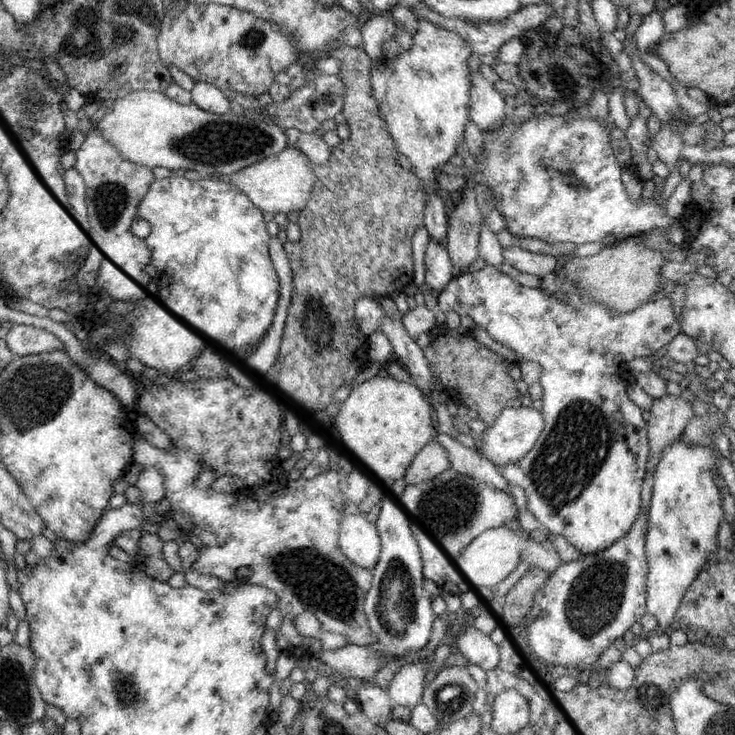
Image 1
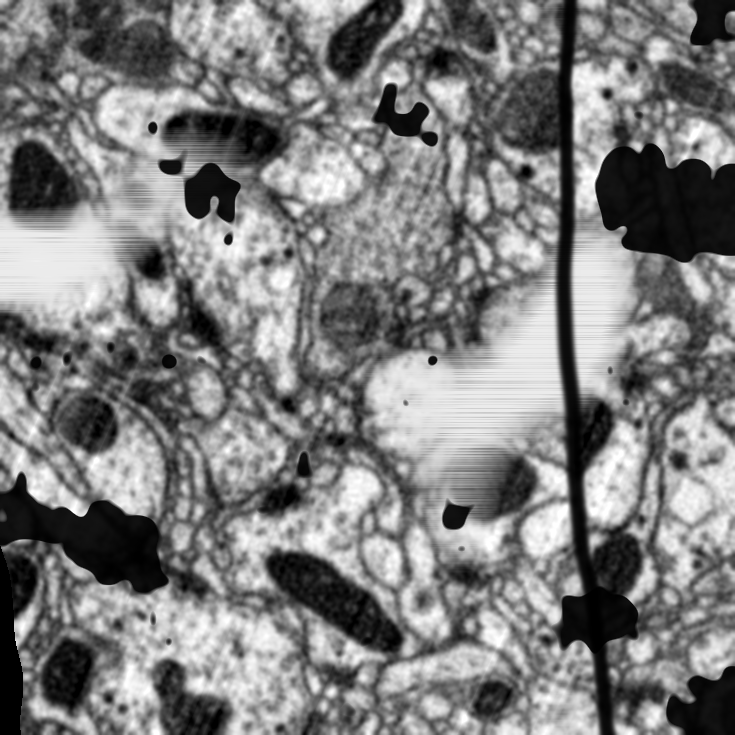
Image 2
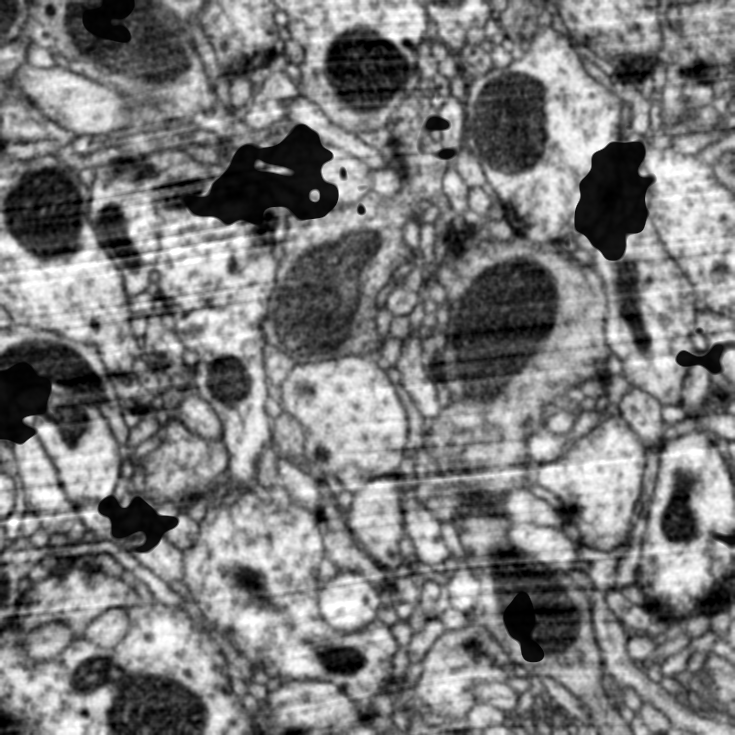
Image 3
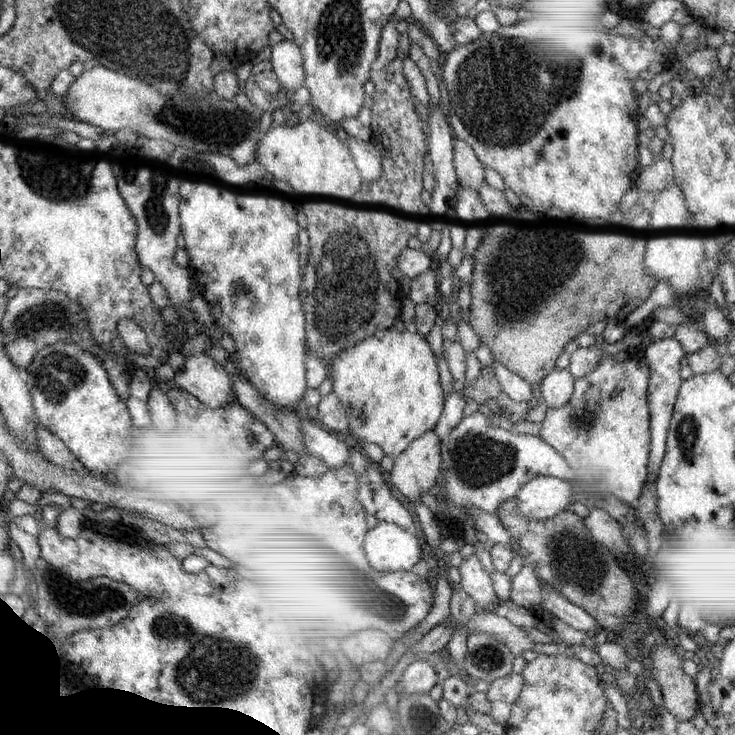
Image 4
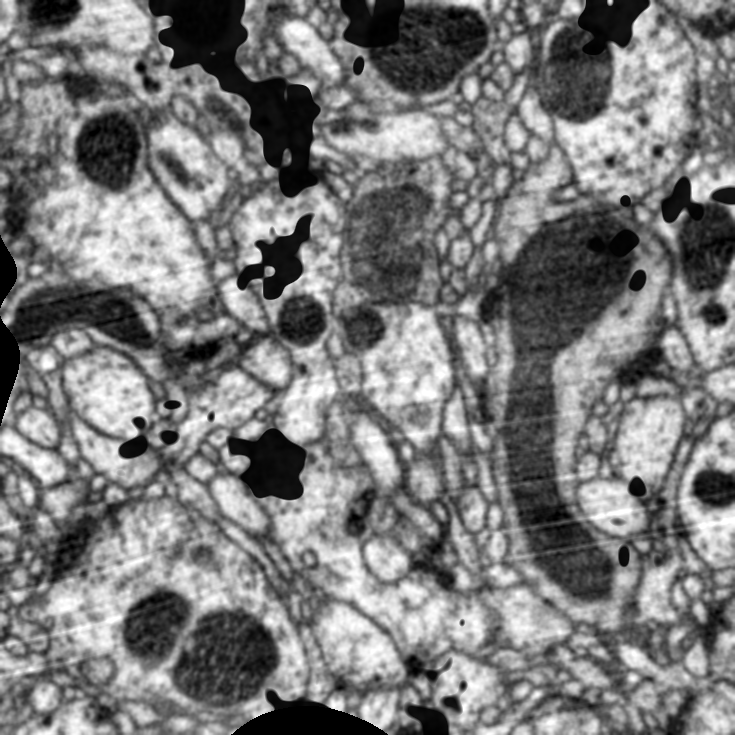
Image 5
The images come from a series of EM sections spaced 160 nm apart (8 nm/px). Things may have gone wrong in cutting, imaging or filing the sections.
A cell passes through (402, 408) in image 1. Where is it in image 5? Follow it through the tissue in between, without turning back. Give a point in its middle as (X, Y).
(407, 364)

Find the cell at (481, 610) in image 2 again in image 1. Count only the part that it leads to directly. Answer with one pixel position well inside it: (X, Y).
(473, 643)

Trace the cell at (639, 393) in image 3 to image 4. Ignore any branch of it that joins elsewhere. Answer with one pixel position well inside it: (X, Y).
(664, 358)

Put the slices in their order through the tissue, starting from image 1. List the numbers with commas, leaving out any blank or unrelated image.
1, 2, 4, 3, 5

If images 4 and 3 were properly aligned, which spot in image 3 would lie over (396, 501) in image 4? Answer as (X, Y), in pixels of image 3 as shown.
(352, 530)

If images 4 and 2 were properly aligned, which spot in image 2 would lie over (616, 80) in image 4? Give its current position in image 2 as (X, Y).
(606, 101)

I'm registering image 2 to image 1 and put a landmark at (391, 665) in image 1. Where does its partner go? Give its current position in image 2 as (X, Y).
(424, 671)

